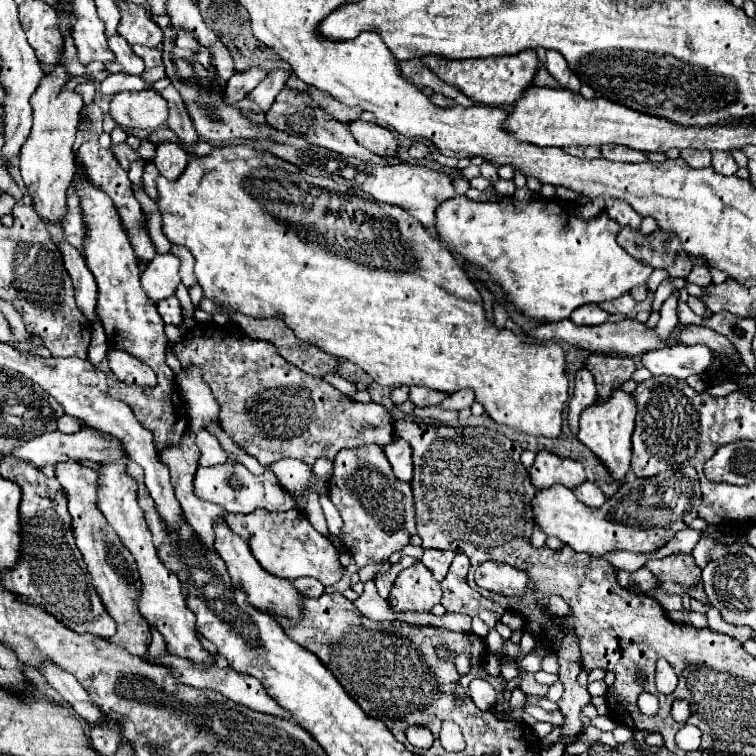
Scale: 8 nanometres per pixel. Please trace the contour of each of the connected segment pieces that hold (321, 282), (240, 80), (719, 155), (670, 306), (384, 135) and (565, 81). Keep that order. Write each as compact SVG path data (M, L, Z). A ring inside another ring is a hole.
M222 145L214 147L204 157L192 157L182 175L176 181L168 181L166 177L156 179L158 189L158 211L162 215L162 233L172 245L184 245L194 255L194 273L198 277L198 285L204 289L204 295L218 303L222 309L228 309L228 313L244 313L248 317L280 317L294 335L304 341L316 345L320 351L330 353L338 359L356 363L362 367L376 383L380 385L422 385L428 389L444 391L444 393L456 393L460 389L474 389L476 401L484 405L486 413L500 425L508 425L516 431L522 431L526 435L534 437L548 437L558 439L562 433L562 407L568 401L568 379L564 373L564 351L560 345L554 343L554 347L536 347L530 343L524 343L518 335L514 335L508 329L498 331L494 325L490 325L484 317L484 305L480 291L474 287L474 283L468 279L462 265L452 257L452 253L442 247L442 243L432 237L416 219L412 219L402 207L390 205L390 215L386 213L386 205L376 203L372 197L360 193L354 187L348 187L348 193L338 191L338 183L324 179L324 177L312 177L306 171L298 169L296 165L272 155L272 153L258 153L248 145ZM378 217L390 217L390 229L382 227Z
M258 67L250 69L250 71L244 71L244 73L234 73L228 79L226 87L224 87L224 99L226 99L226 103L234 105L234 103L242 101L248 95L248 91L252 91L264 77L266 77L266 71L262 71Z
M714 151L712 153L712 167L720 175L734 175L738 169L734 163L734 157L728 151Z
M670 295L662 309L660 309L660 321L656 325L656 335L664 341L668 337L668 331L672 331L676 325L678 325L678 313L676 313L676 303L678 303L678 297L676 295Z
M354 119L352 123L348 123L348 131L352 133L352 137L366 149L370 149L376 155L386 155L386 151L398 153L398 145L396 139L392 137L392 133L384 127L378 127L374 123L366 123L360 119Z
M548 51L546 53L546 69L548 69L548 73L560 83L560 85L564 85L564 89L570 89L570 91L574 91L574 93L578 93L580 91L580 79L568 69L568 65L566 65L566 59L558 53L558 51Z

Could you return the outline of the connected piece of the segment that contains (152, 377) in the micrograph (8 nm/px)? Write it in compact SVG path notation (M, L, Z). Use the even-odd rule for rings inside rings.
M112 349L108 353L108 363L120 381L134 383L134 385L146 385L146 387L156 387L156 383L158 383L156 373L126 351Z

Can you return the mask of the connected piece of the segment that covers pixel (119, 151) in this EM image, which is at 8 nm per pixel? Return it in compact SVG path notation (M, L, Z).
M120 143L120 145L112 145L112 151L118 159L118 163L124 167L124 169L130 169L130 163L138 157L138 153L134 149L130 149L126 143Z

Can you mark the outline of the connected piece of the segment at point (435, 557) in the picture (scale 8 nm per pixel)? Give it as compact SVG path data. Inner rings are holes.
M426 549L424 555L420 557L420 561L432 571L432 577L438 583L446 577L452 559L454 559L454 551L438 551L438 549Z

